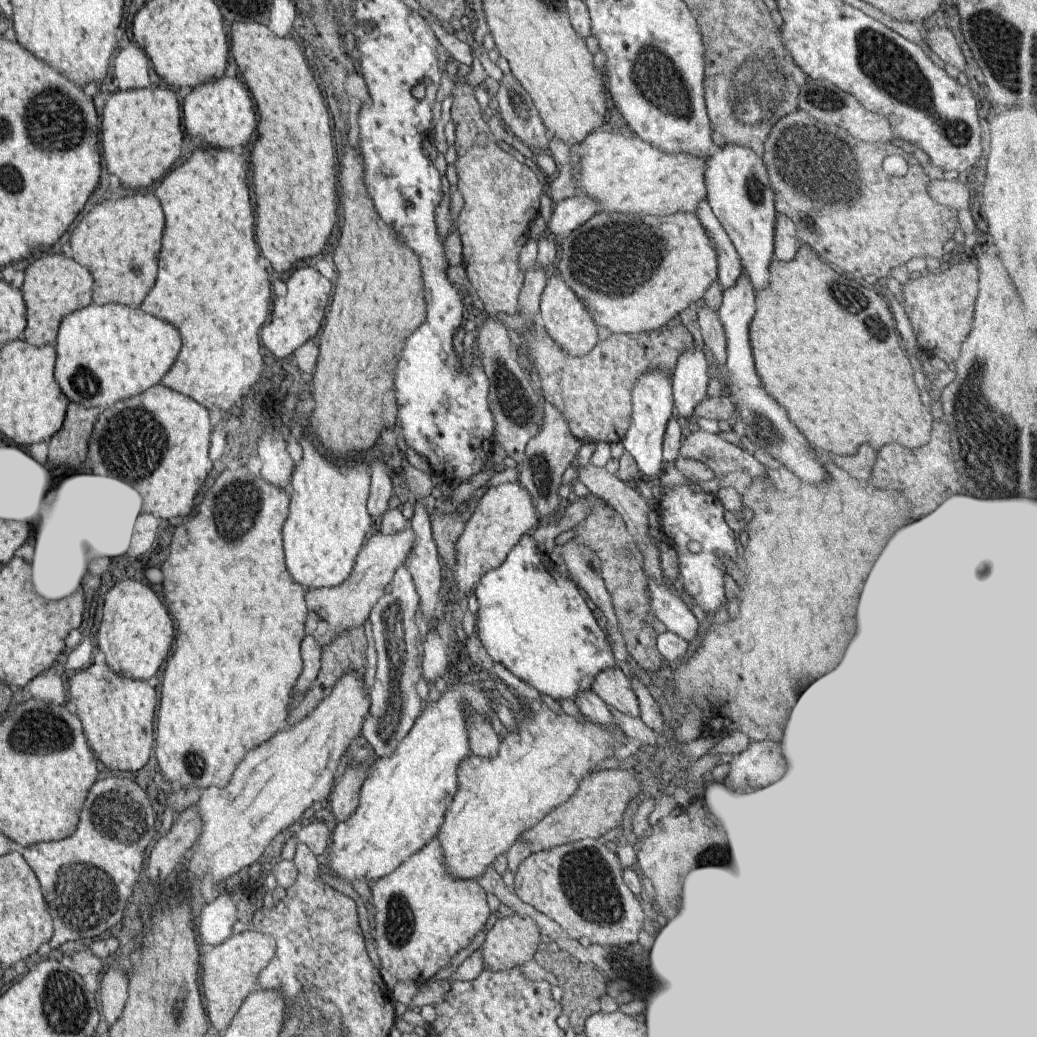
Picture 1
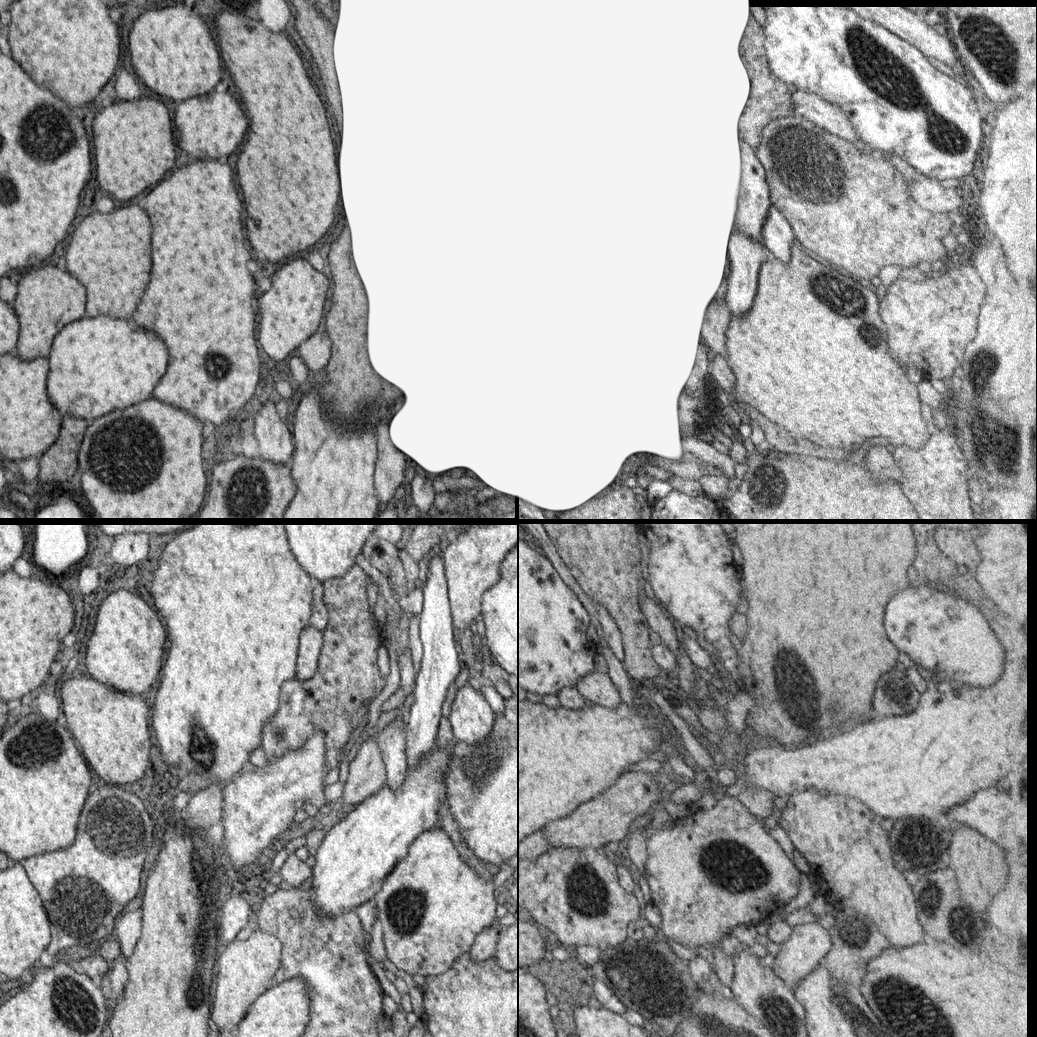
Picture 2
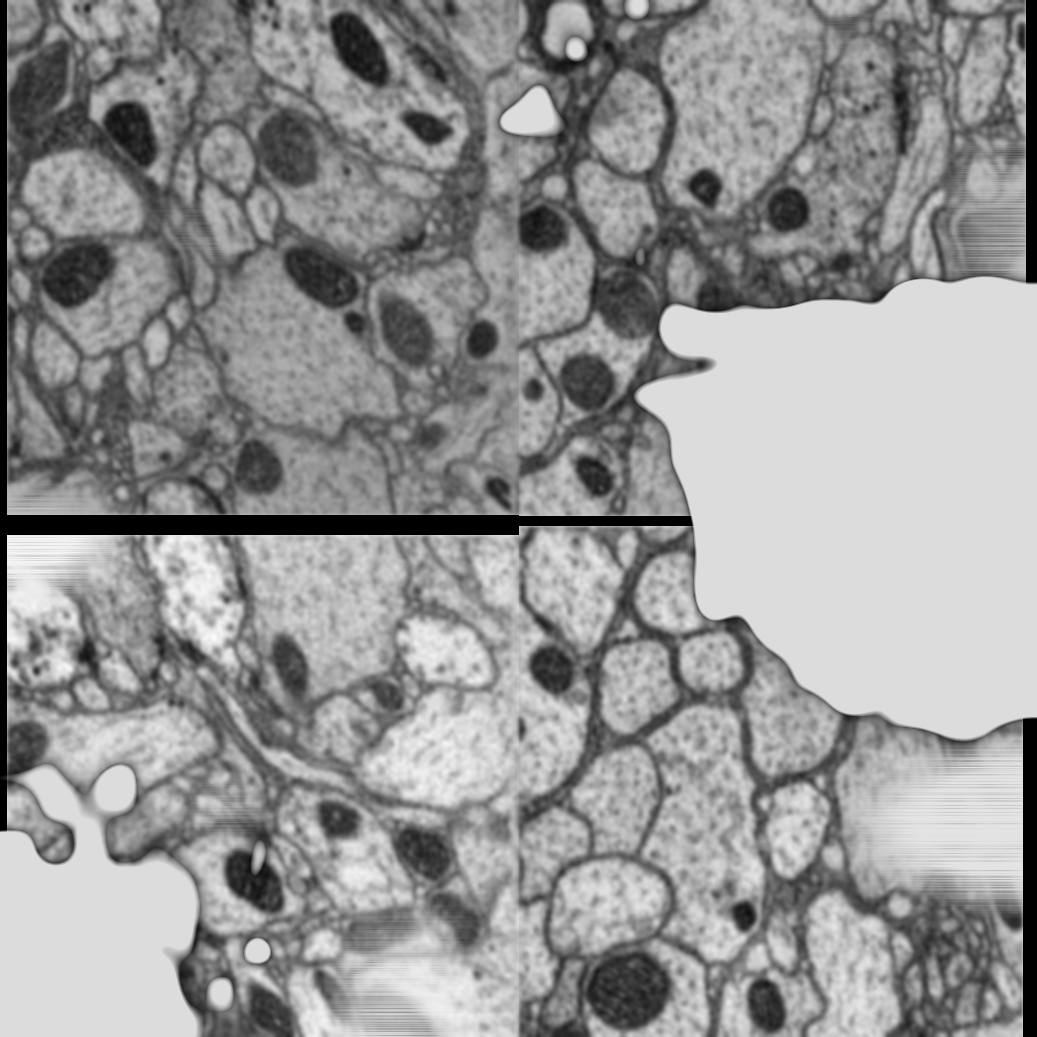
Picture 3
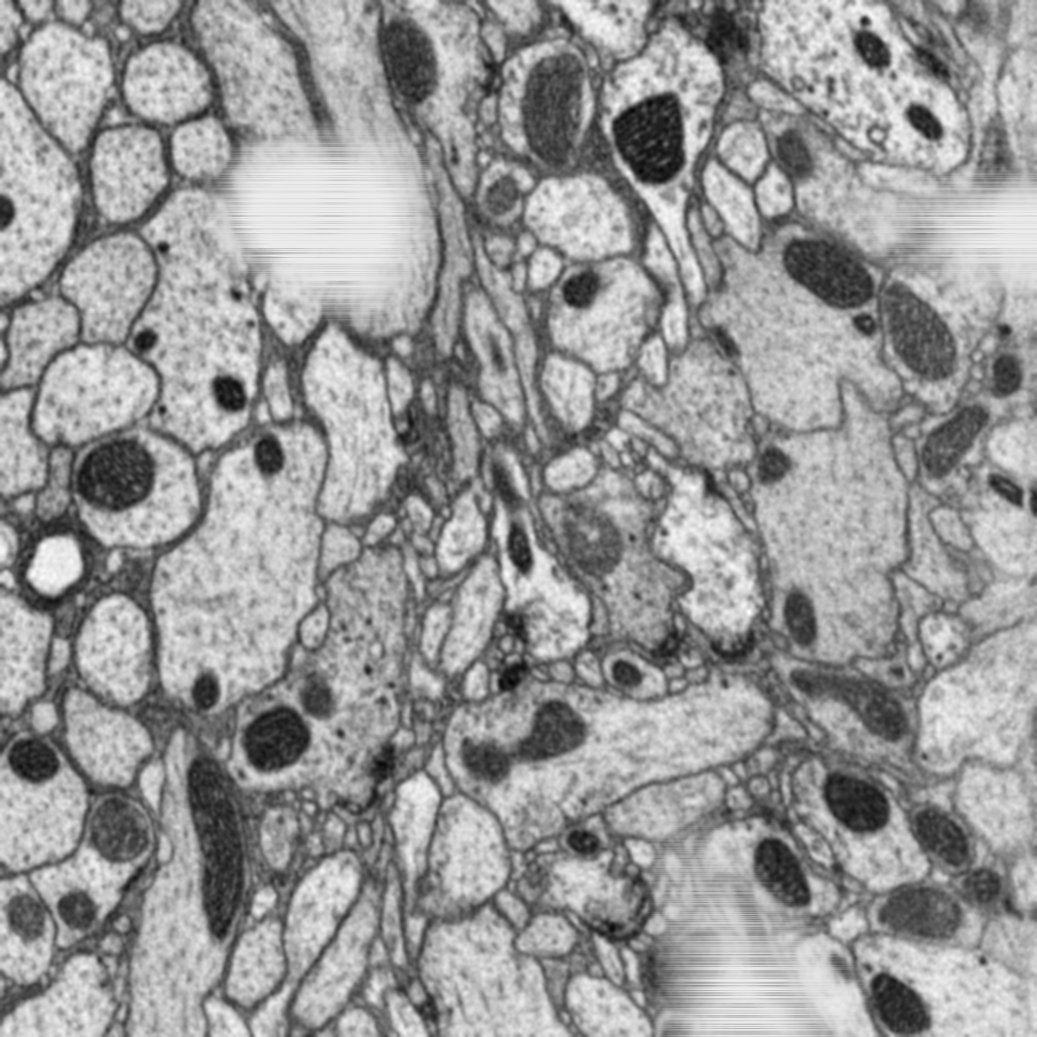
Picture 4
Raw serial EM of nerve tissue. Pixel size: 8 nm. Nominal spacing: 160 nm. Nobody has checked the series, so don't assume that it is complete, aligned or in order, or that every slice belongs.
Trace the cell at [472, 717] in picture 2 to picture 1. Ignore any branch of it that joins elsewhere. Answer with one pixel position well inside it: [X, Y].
[484, 742]

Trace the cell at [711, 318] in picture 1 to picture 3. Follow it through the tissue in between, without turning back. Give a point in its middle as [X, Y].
[204, 284]

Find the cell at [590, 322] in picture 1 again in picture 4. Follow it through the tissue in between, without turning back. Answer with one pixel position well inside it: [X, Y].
[569, 386]

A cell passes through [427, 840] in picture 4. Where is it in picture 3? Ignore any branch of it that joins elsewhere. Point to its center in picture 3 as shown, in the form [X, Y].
[927, 267]

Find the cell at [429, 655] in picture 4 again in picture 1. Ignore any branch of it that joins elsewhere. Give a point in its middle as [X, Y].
[343, 803]

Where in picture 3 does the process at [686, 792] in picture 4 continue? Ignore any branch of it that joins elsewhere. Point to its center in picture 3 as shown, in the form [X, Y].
[121, 834]

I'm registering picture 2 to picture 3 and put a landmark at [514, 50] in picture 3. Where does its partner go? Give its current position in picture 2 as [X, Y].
[1025, 60]

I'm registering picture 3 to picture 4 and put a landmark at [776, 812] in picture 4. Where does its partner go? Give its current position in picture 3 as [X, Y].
[264, 828]

